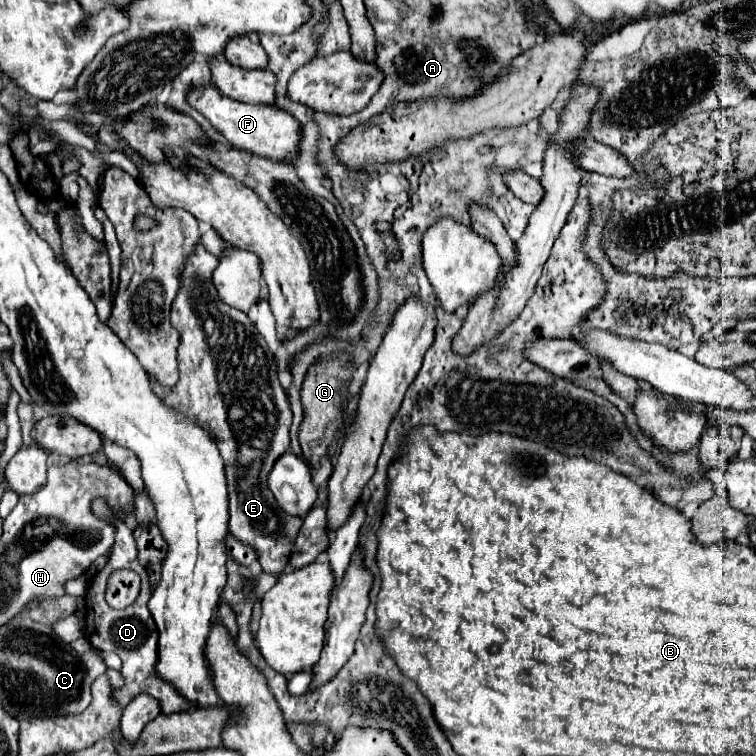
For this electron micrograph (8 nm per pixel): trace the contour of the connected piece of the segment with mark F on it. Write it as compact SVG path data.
M194 86L188 90L186 100L192 108L202 112L210 120L210 124L236 148L248 150L252 154L258 154L270 160L282 160L282 158L290 160L298 152L300 124L292 114L284 110L278 110L268 104L244 104L244 102L226 98L214 86Z

